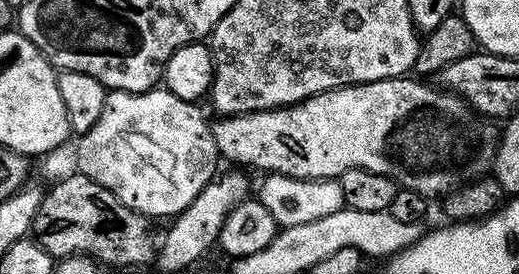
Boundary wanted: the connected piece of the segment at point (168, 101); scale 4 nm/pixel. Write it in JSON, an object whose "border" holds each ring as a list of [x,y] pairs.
{"border":[[[156,87],[144,93],[126,93],[120,89],[108,92],[105,107],[101,107],[101,119],[97,119],[89,132],[78,138],[78,172],[101,183],[101,187],[121,199],[125,207],[142,213],[148,219],[178,217],[185,207],[189,207],[189,203],[193,203],[193,199],[197,199],[200,191],[216,176],[220,168],[218,165],[221,165],[211,125],[203,118],[199,107],[194,101],[173,95],[165,87]]]}

